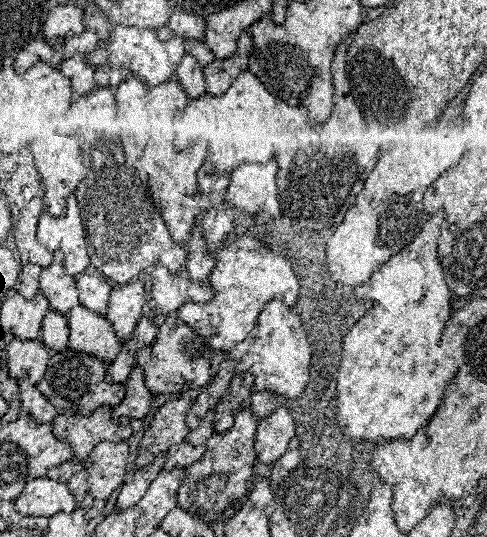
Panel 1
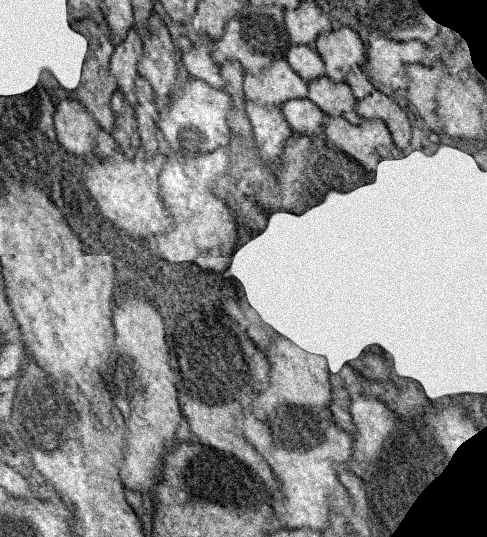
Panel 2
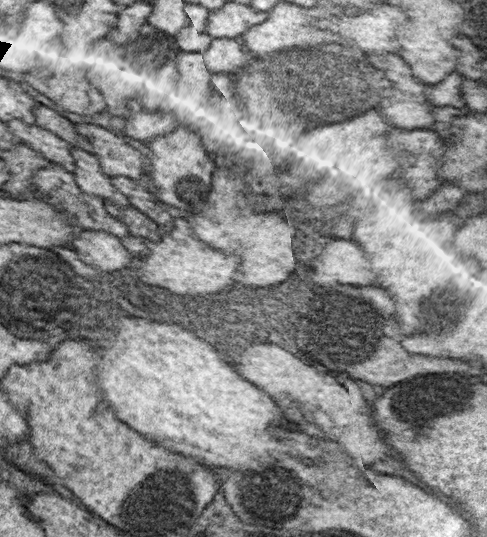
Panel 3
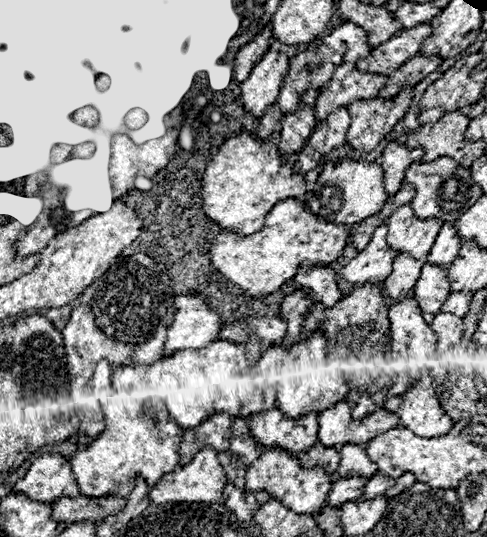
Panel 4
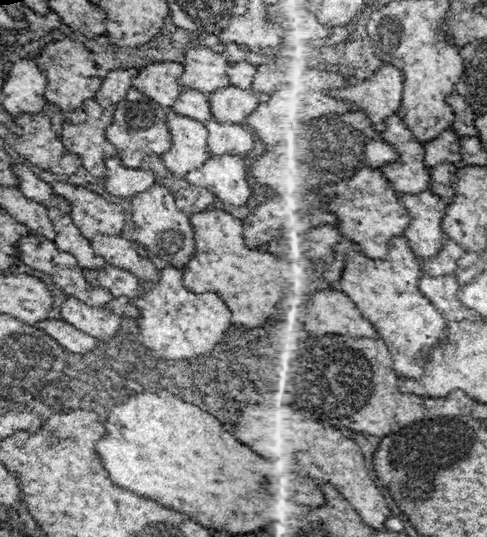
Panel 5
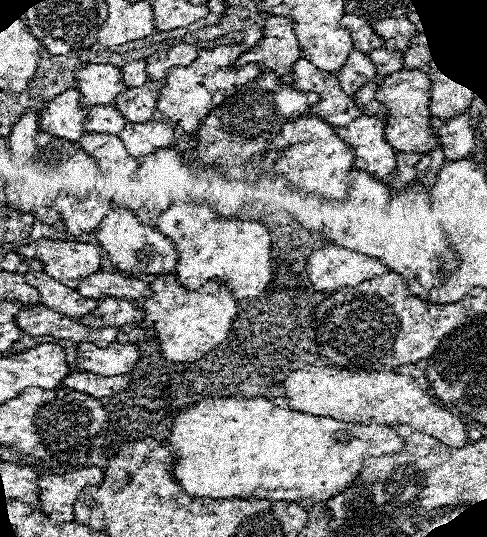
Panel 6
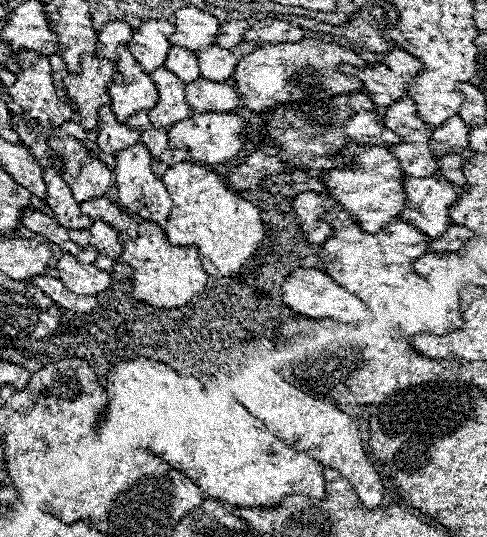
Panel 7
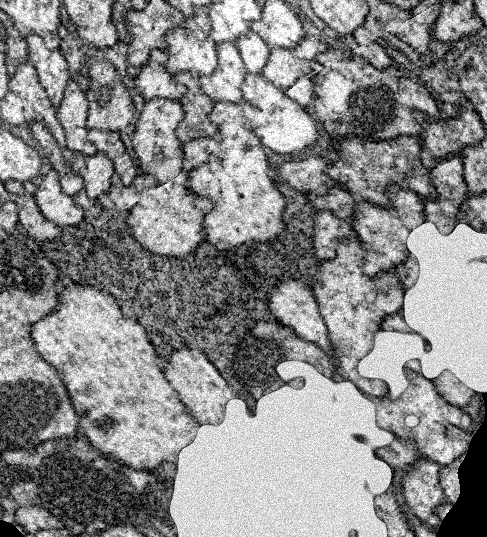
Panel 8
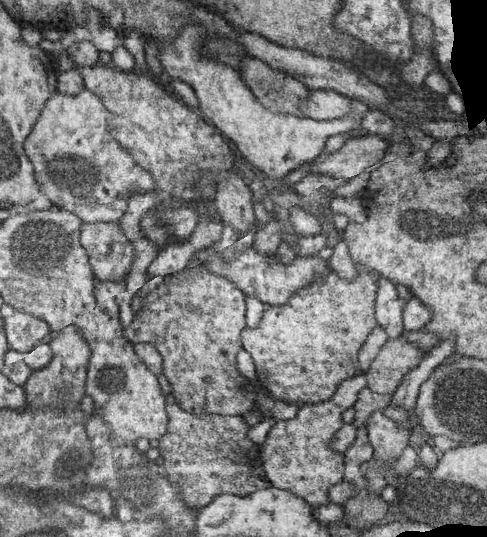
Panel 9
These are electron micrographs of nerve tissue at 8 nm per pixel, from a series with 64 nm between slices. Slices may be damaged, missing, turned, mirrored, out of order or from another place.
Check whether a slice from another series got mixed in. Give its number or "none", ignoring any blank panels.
9

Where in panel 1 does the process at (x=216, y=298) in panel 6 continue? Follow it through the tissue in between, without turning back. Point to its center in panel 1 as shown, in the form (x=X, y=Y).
(x=278, y=351)

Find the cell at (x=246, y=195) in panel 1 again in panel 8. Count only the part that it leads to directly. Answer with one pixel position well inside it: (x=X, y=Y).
(x=292, y=304)

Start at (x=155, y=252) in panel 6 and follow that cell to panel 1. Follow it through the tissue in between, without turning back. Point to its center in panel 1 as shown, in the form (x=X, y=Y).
(x=181, y=360)

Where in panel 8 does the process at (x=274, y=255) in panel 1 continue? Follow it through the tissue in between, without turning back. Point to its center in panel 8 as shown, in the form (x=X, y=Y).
(x=248, y=208)

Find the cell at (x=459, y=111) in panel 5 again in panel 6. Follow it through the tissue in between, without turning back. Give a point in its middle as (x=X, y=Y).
(x=364, y=38)

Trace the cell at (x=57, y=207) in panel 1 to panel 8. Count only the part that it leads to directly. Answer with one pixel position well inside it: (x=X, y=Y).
(x=440, y=140)

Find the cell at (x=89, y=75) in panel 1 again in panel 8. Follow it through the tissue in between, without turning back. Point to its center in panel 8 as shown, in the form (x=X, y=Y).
(x=480, y=212)

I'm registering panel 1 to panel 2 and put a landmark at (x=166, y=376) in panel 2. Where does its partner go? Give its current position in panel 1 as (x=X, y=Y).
(x=366, y=194)

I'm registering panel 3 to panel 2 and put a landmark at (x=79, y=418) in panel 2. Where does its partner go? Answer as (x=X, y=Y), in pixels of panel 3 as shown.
(x=290, y=471)

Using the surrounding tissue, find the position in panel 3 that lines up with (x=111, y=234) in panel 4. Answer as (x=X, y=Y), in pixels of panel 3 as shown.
(x=286, y=374)

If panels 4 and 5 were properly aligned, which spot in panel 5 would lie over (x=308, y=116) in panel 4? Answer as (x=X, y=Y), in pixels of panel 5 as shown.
(x=105, y=273)

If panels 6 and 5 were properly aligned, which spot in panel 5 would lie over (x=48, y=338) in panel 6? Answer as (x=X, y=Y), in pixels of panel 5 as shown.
(x=47, y=277)

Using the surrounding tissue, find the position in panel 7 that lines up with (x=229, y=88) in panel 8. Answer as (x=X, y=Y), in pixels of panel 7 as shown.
(x=179, y=109)

